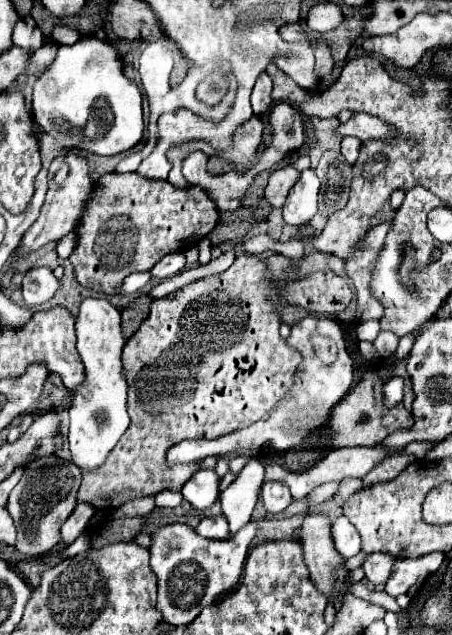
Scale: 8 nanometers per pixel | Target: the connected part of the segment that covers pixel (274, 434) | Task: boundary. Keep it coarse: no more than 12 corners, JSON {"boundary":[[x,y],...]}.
{"boundary":[[307,316],[303,356],[269,414],[217,440],[179,442],[169,464],[265,444],[295,450],[349,392],[355,360],[335,320]]}

